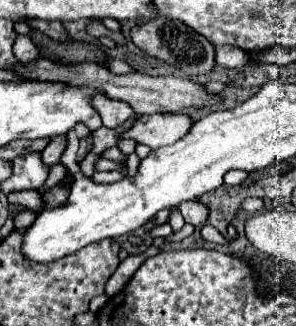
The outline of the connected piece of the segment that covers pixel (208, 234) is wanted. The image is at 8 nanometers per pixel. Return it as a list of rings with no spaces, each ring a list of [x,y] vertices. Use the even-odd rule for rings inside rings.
[[[204,225],[201,230],[201,235],[204,240],[209,242],[214,242],[218,244],[228,243],[228,240],[225,239],[219,232],[211,225]]]

